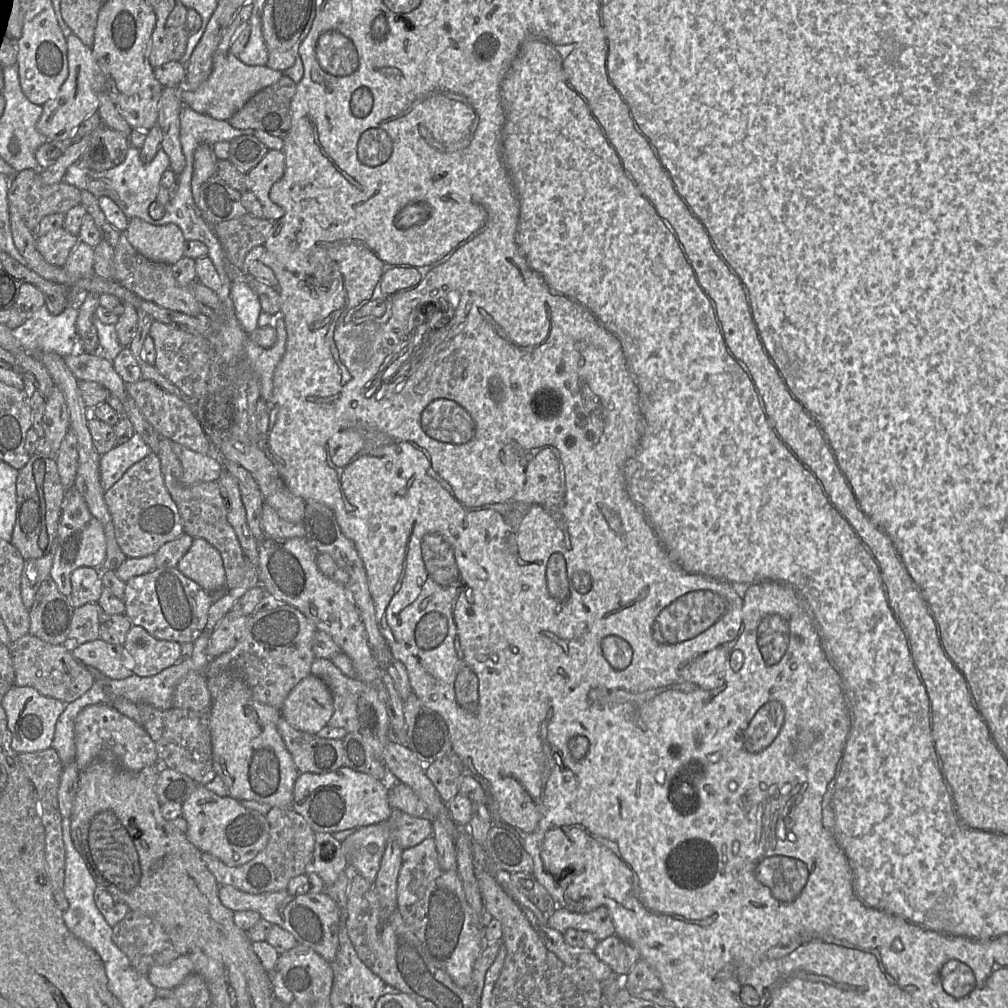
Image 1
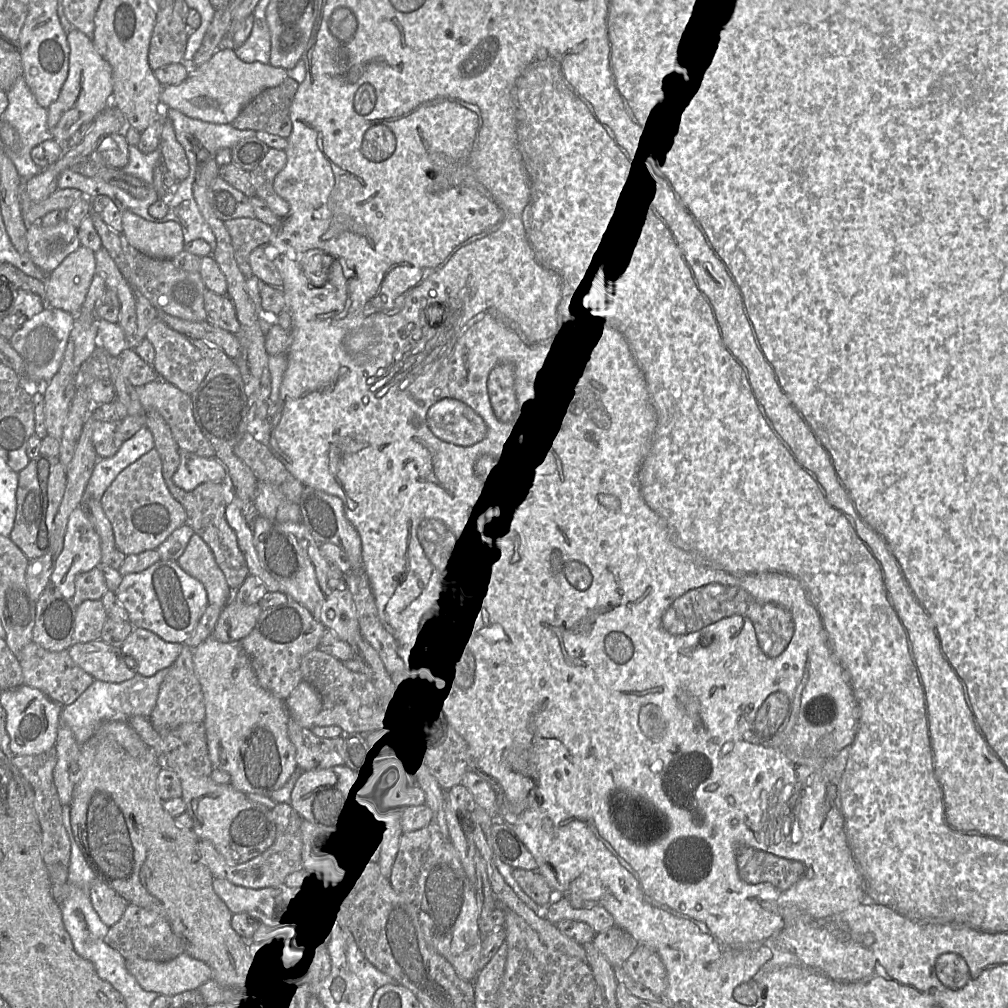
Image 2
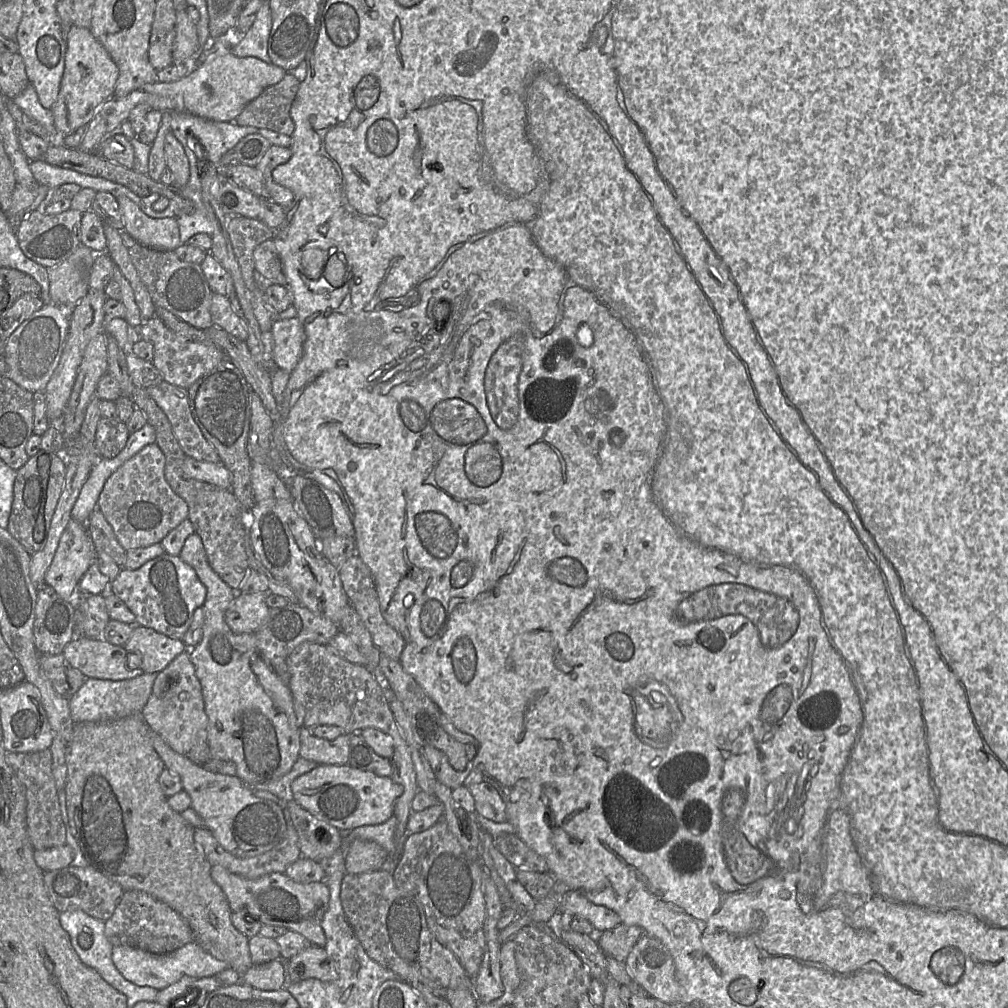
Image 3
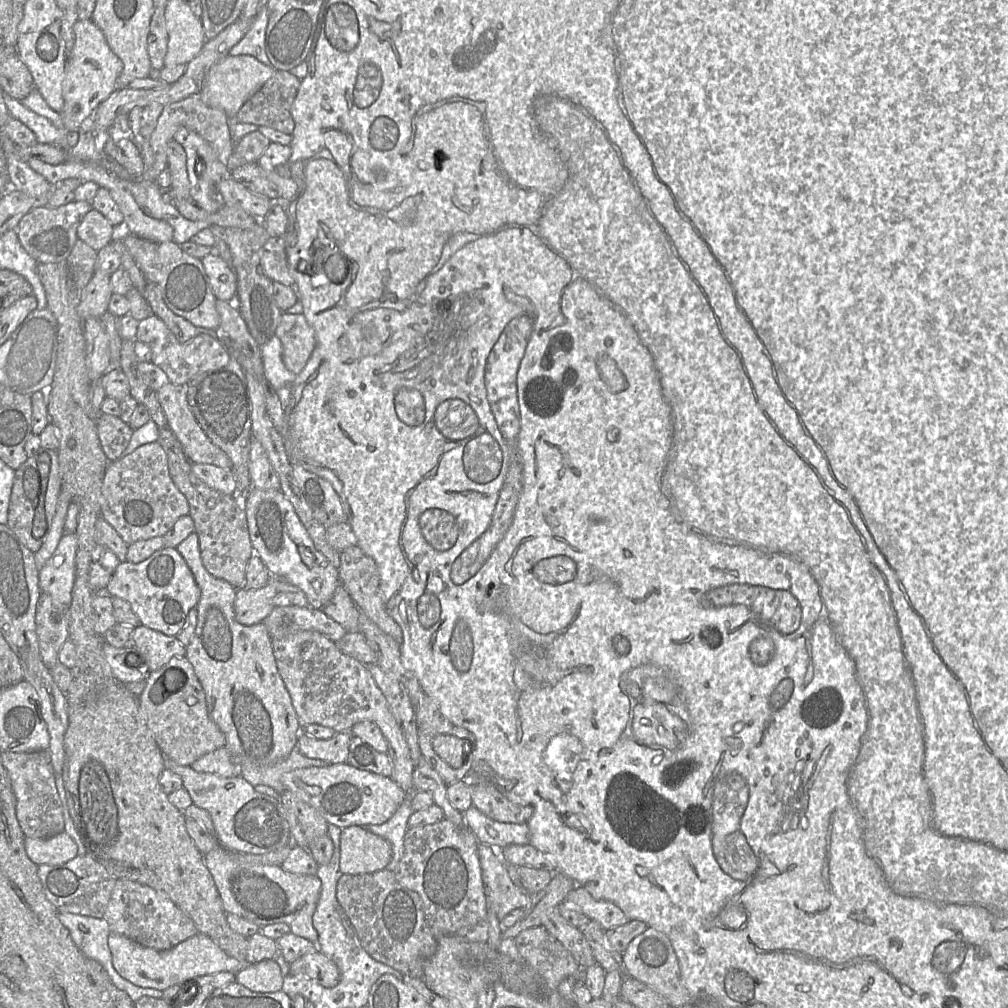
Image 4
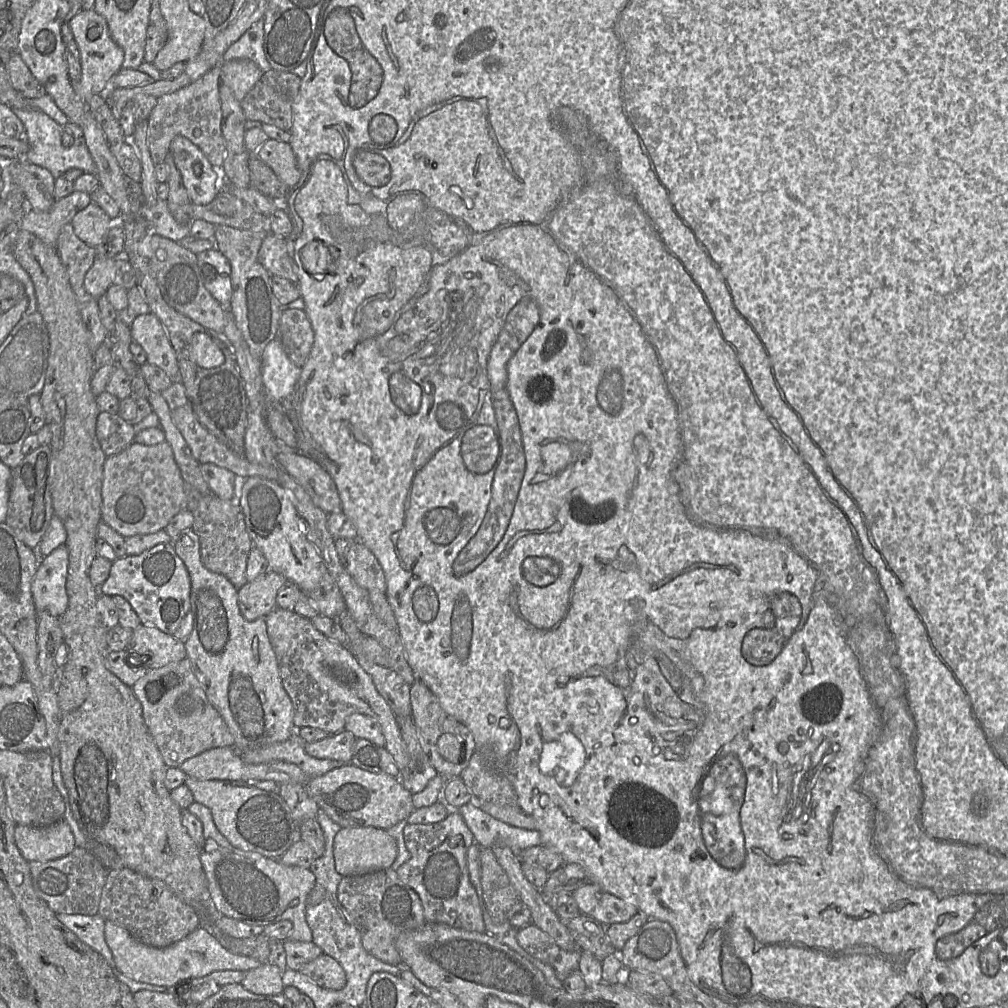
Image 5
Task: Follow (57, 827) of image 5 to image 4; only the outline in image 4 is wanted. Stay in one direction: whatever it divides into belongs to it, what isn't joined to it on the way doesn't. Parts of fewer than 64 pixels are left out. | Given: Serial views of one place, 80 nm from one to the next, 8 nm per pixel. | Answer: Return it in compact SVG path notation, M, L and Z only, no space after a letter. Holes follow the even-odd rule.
M65 831L47 839L25 837L24 846L36 865L60 865L77 856L77 845Z

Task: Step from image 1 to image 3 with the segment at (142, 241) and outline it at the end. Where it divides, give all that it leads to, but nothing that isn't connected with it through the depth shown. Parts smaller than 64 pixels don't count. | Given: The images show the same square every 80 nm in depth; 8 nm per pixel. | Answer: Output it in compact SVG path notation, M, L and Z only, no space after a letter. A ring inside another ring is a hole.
M117 197L124 232L136 242L161 251L174 251L180 242L179 225L173 218L153 219L128 197Z

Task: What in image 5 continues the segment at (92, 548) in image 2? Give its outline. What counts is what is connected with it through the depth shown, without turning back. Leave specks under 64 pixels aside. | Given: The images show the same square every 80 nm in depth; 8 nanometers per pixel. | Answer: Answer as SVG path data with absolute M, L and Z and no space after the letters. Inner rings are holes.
M65 544L48 556L39 559L38 569L31 583L31 592L37 613L47 612L61 617L68 607L66 581L69 552Z

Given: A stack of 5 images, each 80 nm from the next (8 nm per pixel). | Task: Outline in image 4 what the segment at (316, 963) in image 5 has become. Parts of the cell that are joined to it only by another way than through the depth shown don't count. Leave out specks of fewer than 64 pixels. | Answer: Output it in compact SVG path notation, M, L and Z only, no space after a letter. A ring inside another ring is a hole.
M319 949L301 956L289 966L289 974L306 977L326 988L333 988L340 981L336 964Z

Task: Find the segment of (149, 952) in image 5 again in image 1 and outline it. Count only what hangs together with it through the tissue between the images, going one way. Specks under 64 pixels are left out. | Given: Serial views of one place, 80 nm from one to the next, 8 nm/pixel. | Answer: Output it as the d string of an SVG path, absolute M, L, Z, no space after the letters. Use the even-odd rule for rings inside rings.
M180 955L167 965L152 967L146 976L156 989L172 989L192 973L194 966L191 960Z

